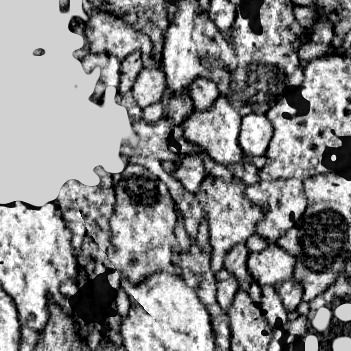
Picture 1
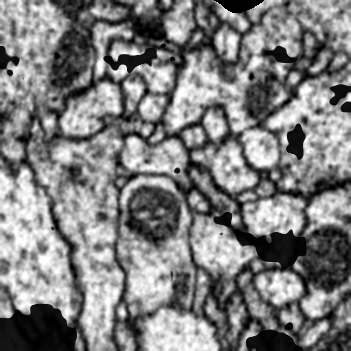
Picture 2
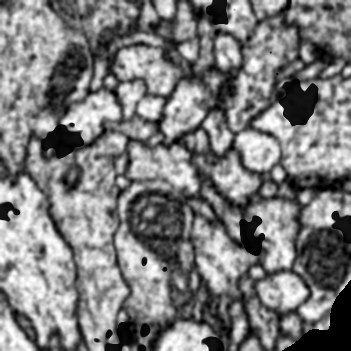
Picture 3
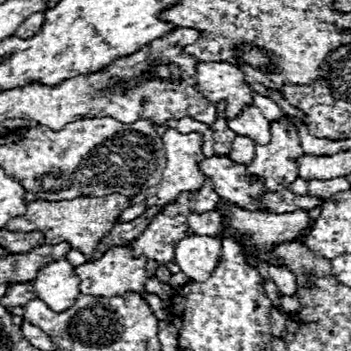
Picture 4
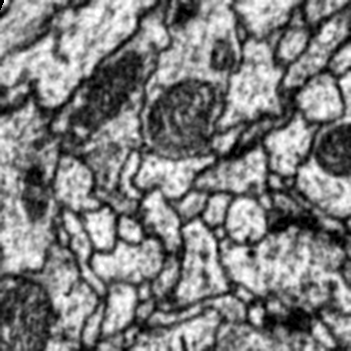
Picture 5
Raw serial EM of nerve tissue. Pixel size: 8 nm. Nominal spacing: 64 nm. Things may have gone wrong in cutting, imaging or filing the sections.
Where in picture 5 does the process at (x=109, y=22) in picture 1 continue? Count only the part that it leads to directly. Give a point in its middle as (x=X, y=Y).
(x=132, y=263)

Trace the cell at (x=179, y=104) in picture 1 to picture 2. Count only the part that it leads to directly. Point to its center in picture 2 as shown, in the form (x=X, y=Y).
(x=195, y=137)

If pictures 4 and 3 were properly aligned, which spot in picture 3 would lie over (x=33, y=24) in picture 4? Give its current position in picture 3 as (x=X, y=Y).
(x=23, y=317)

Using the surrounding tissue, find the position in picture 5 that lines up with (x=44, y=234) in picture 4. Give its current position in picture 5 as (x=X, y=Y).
(x=273, y=70)

